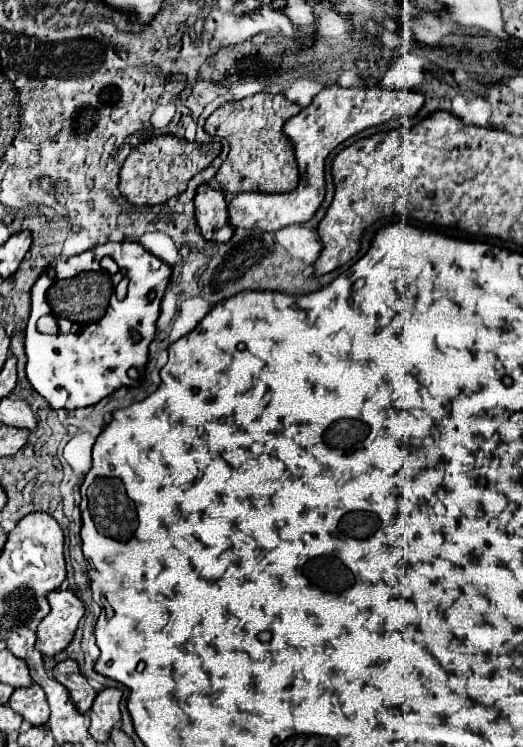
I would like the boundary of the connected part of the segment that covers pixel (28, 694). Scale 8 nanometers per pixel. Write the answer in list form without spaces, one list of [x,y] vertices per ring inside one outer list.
[[[38,684],[14,690],[8,704],[14,712],[18,712],[24,720],[28,720],[34,726],[46,724],[48,720],[48,702]]]

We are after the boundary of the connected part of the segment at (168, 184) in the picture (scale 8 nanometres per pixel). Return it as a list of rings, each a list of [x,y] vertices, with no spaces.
[[[162,134],[140,142],[120,168],[120,192],[122,196],[136,206],[154,206],[164,204],[168,198],[178,196],[186,190],[186,184],[194,174],[210,166],[210,162],[218,156],[220,144],[198,144],[186,142],[182,138]]]

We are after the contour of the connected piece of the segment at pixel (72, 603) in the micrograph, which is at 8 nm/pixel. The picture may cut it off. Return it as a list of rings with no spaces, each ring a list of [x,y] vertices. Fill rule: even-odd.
[[[52,590],[48,602],[52,610],[38,624],[36,648],[44,656],[54,656],[72,642],[76,626],[84,616],[84,604],[72,590]]]

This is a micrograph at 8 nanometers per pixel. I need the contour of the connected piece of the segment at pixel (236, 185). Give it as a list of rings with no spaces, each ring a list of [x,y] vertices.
[[[260,92],[240,102],[228,102],[208,116],[204,130],[226,138],[230,144],[230,154],[216,174],[222,192],[290,192],[298,186],[300,172],[294,158],[294,148],[284,136],[282,126],[300,110],[302,108],[290,102],[284,94]]]

